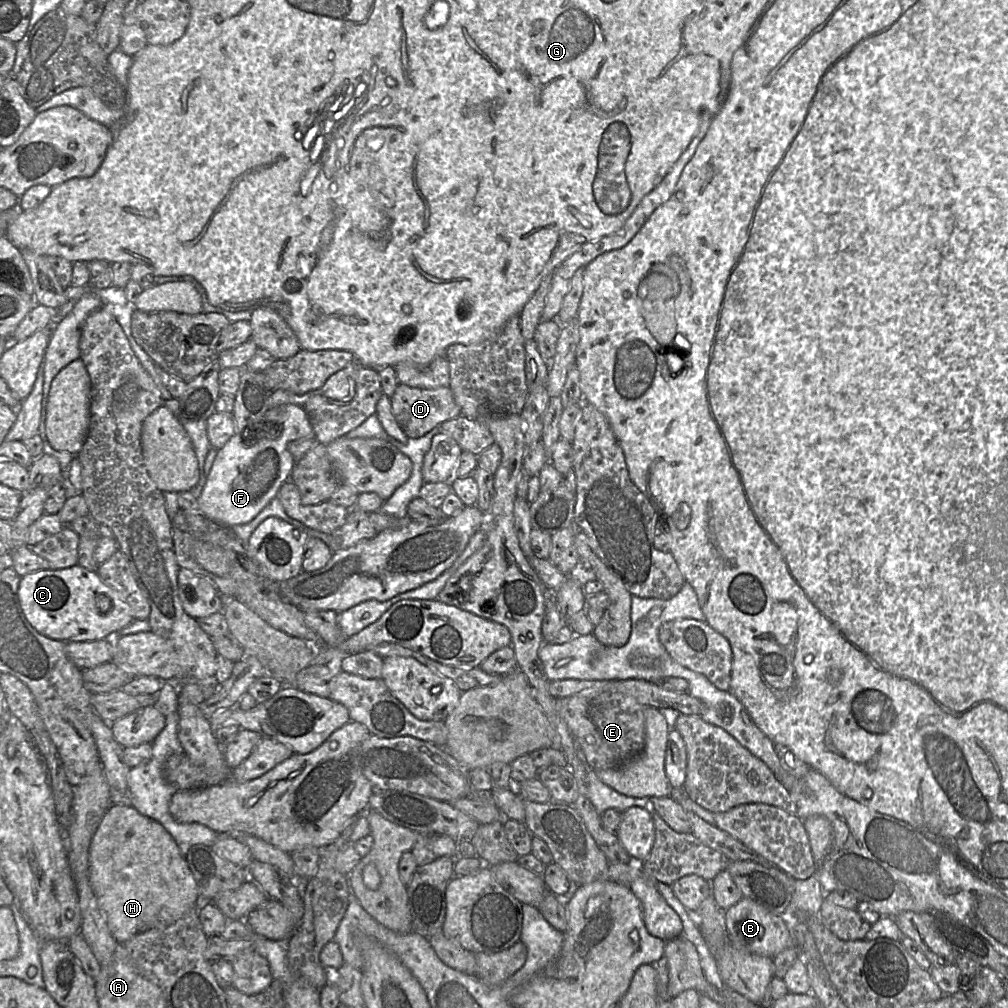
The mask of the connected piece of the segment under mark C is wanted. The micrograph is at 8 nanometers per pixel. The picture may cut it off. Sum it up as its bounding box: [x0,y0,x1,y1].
[18,564,135,642]

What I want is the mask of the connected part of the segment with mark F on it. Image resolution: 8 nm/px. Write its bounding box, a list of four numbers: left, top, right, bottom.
[197,404,314,528]

